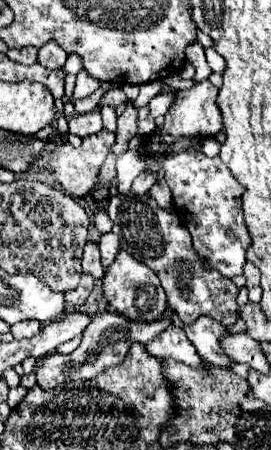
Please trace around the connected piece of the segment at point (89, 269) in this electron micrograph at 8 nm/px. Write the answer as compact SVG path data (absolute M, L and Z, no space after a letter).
M88 242L84 246L82 268L84 268L86 274L92 274L94 278L102 278L104 276L104 268L100 264L100 254L98 254L98 242Z

